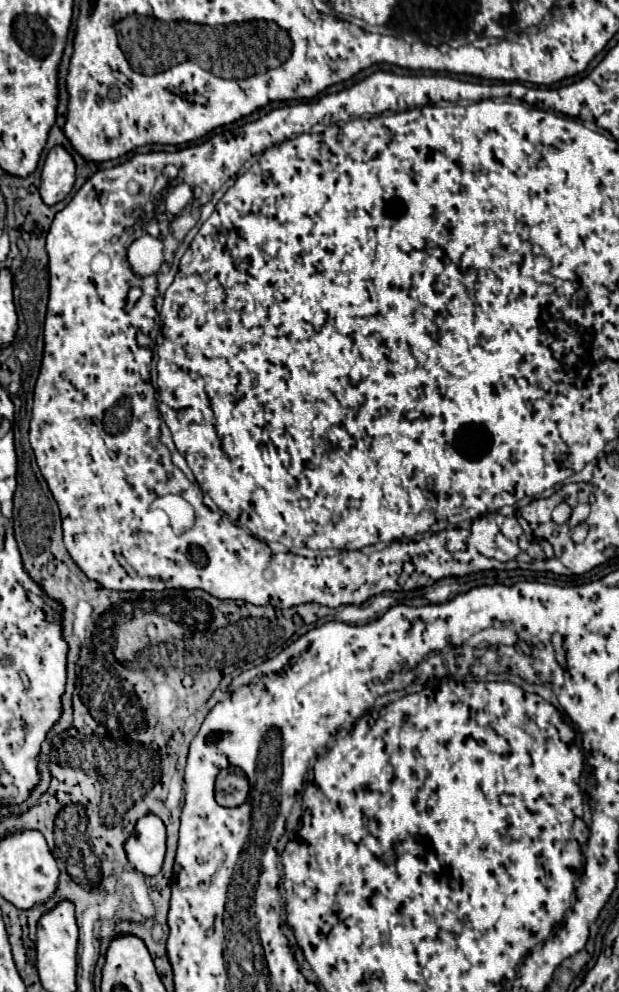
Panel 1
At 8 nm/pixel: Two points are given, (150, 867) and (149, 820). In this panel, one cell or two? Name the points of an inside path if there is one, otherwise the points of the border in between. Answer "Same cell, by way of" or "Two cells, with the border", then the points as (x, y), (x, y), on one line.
Same cell, by way of (160, 844)

